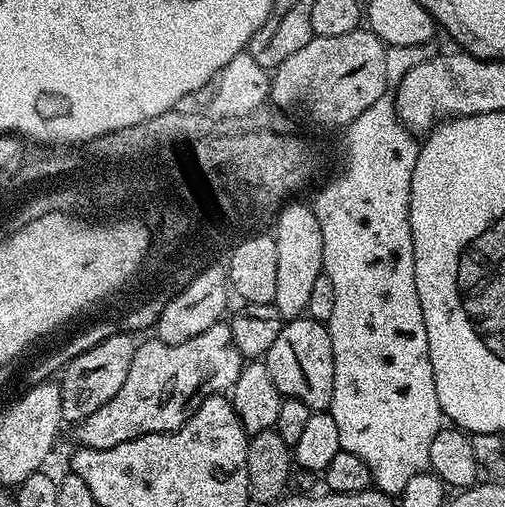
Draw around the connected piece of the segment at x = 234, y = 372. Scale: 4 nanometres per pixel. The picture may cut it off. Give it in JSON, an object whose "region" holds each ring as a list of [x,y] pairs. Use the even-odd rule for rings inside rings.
{"region":[[[223,320],[181,344],[140,341],[121,392],[109,404],[101,404],[93,416],[85,416],[85,420],[77,423],[76,443],[104,450],[146,434],[167,434],[181,428],[207,397],[230,391],[244,365],[245,359],[235,347],[231,327]]]}

